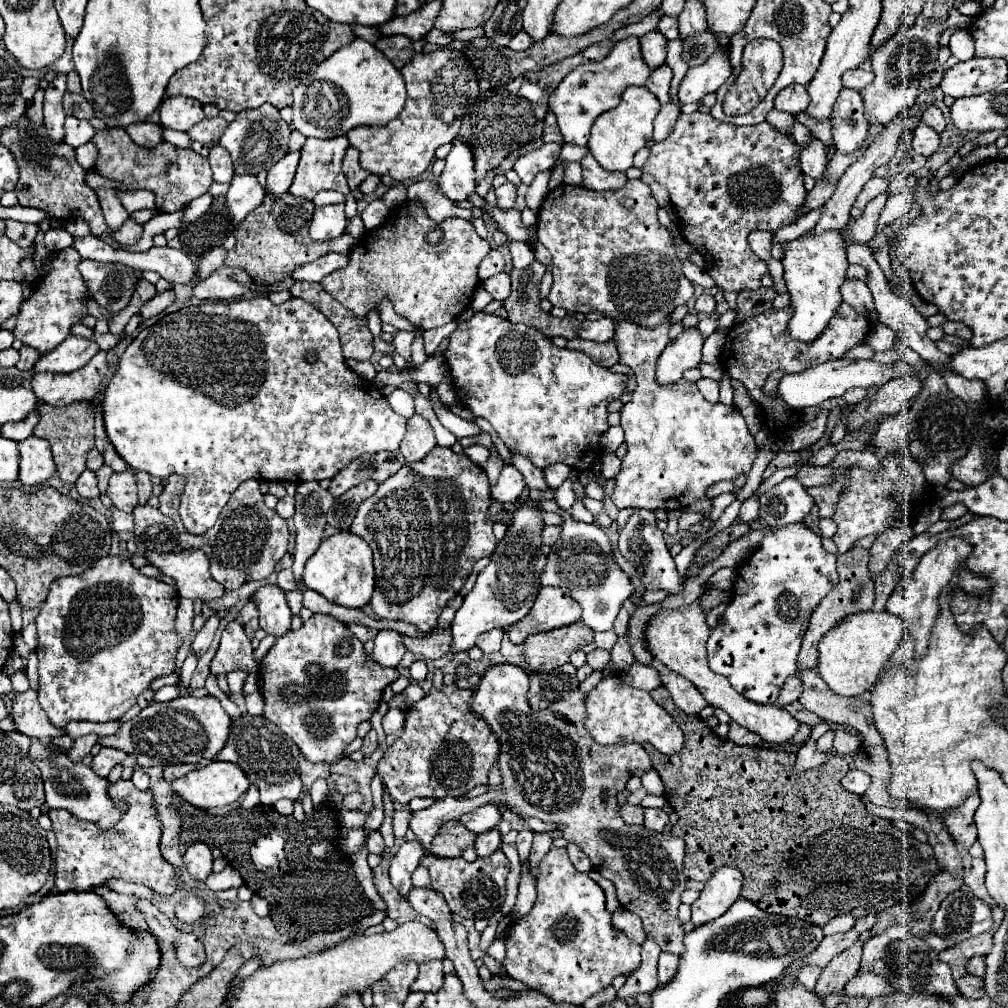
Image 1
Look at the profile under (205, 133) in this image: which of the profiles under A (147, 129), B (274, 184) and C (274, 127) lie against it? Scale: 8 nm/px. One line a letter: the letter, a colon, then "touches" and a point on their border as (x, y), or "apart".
A: apart
B: apart
C: touches (223, 133)

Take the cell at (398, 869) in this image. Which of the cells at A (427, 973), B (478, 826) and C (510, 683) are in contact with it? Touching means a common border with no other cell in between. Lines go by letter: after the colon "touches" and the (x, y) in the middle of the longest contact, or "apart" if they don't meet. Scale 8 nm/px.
A: apart
B: apart
C: touches (421, 846)

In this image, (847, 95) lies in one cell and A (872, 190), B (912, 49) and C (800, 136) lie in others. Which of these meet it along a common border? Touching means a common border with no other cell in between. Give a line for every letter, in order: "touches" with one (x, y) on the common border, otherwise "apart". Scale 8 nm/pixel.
A: apart
B: touches (863, 109)
C: apart

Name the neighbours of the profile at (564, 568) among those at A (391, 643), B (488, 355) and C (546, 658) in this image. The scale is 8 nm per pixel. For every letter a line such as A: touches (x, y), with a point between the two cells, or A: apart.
A: apart
B: touches (528, 459)
C: touches (587, 625)

